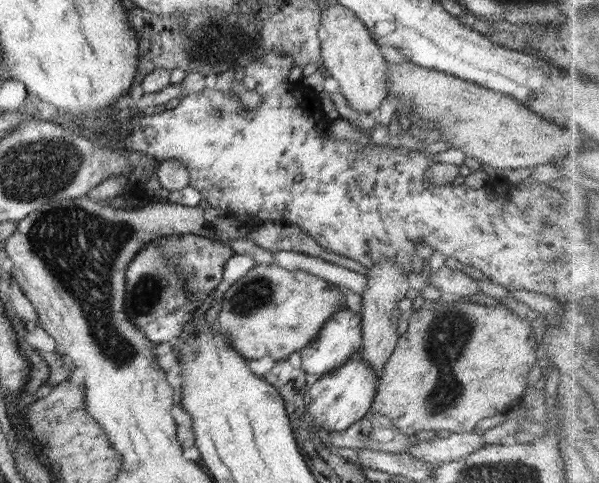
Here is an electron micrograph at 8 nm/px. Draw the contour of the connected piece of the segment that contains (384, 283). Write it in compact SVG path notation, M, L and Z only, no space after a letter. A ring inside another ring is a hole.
M389 258L381 260L375 267L365 268L364 270L367 283L365 292L360 295L362 307L359 318L362 329L362 348L358 351L358 354L361 354L361 360L367 362L367 366L379 378L385 362L393 354L400 337L399 333L397 333L397 324L402 313L399 310L399 301L405 298L405 294L411 286L408 282L408 276L394 262L389 262Z

